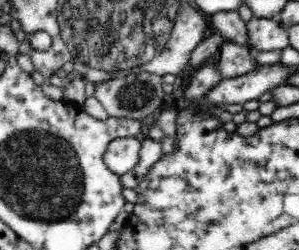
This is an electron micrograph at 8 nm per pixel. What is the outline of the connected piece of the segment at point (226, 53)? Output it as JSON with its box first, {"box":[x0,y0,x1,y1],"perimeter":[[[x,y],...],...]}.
{"box":[218,40,259,79],"perimeter":[[[225,40],[219,50],[218,68],[222,74],[221,79],[239,77],[239,75],[245,75],[249,71],[259,69],[249,53],[250,50],[245,46],[231,40]]]}

